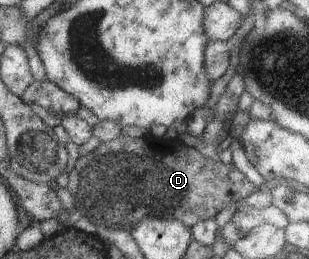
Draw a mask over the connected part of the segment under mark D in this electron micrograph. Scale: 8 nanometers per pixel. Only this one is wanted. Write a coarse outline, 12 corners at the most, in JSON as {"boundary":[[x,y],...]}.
{"boundary":[[176,140],[80,153],[72,207],[101,229],[190,228],[256,187]]}

